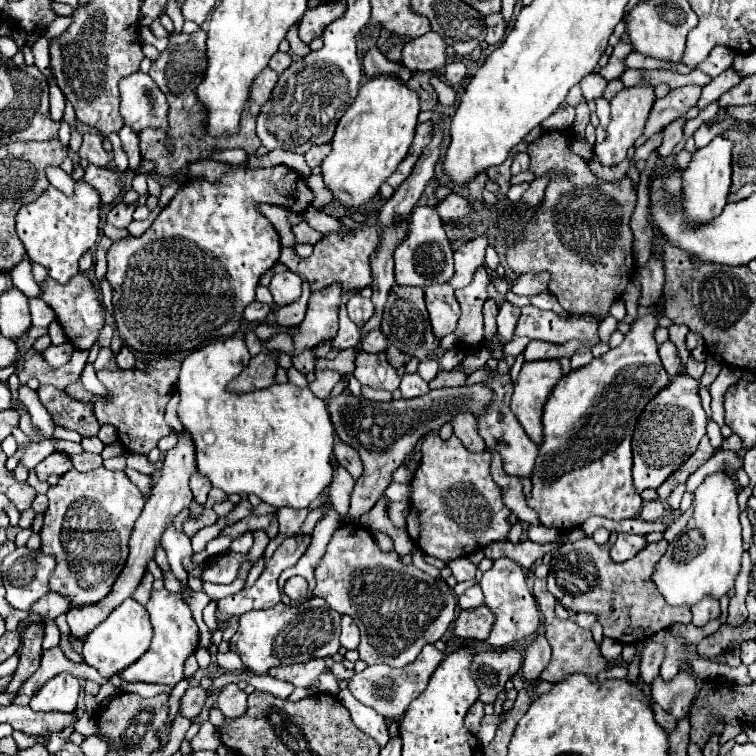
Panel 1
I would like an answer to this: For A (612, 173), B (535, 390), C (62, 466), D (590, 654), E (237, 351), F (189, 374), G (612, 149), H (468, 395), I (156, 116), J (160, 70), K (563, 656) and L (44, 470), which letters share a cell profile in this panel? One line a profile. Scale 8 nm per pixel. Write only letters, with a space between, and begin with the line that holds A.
A
B
C L
D K
E F
G
H
I
J

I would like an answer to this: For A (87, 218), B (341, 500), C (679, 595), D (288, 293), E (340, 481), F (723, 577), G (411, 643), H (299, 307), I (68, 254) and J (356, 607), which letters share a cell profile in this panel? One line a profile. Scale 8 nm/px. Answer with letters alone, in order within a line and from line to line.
A I
B E
C F
D
G J
H

